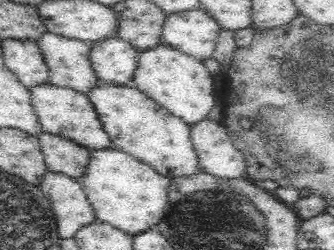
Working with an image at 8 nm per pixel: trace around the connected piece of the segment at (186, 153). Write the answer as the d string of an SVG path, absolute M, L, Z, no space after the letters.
M100 81L91 85L85 95L98 122L102 123L102 130L110 137L112 149L135 156L169 179L199 172L198 157L190 140L190 125L151 100L136 86L101 84Z

